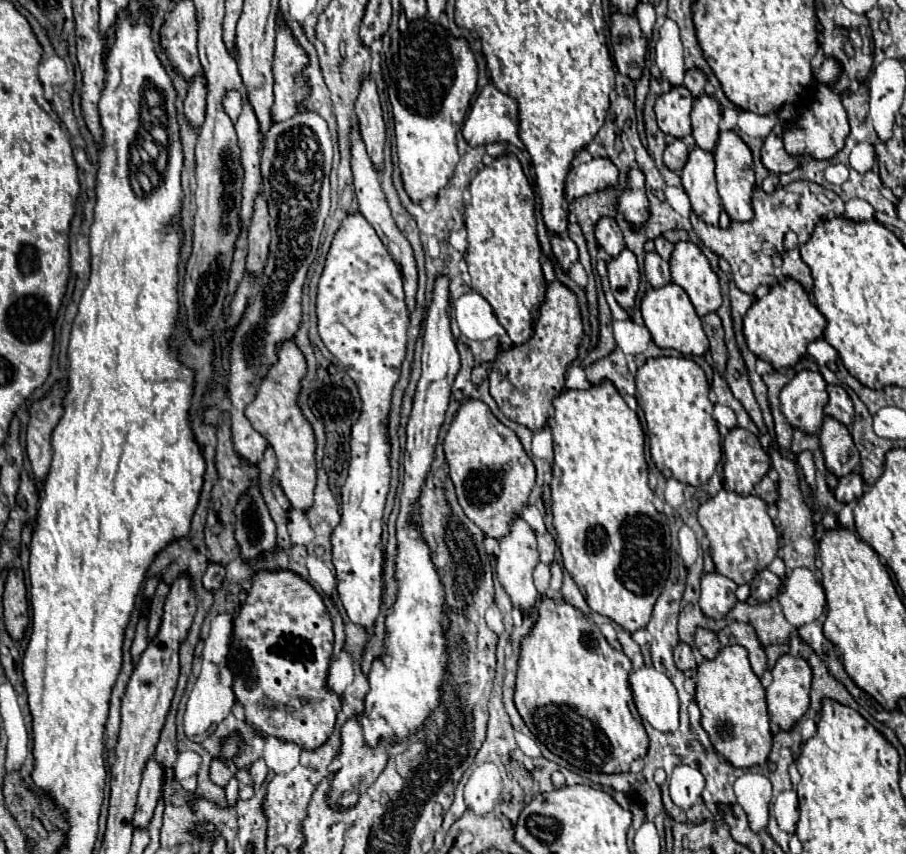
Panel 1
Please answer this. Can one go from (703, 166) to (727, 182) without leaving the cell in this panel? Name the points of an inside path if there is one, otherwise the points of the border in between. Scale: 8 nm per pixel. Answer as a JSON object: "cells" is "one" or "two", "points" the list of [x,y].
{"cells":"two","points":[[712,151],[715,159],[715,182],[717,184],[719,196],[721,197],[721,202],[723,205],[722,209]]}

